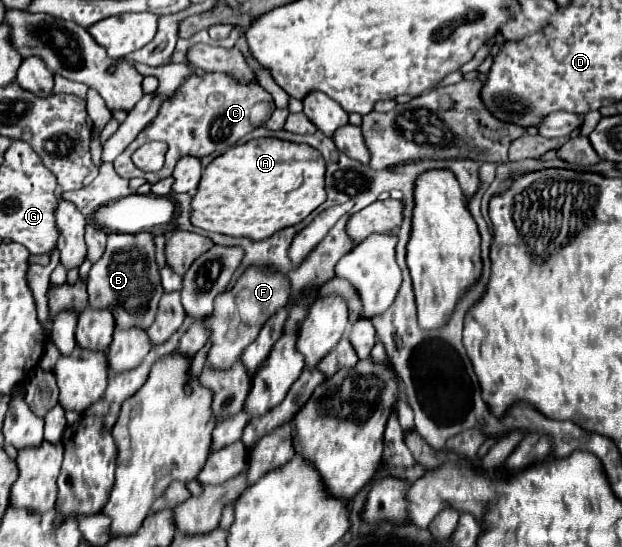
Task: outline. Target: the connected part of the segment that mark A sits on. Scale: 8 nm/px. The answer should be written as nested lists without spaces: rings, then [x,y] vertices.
[[[253,139],[245,145],[227,149],[223,155],[215,157],[205,169],[195,197],[191,199],[191,223],[205,231],[217,231],[229,237],[249,237],[251,241],[263,241],[275,231],[301,223],[311,211],[315,211],[325,201],[323,187],[323,157],[319,151],[307,145],[289,143],[281,139]]]

